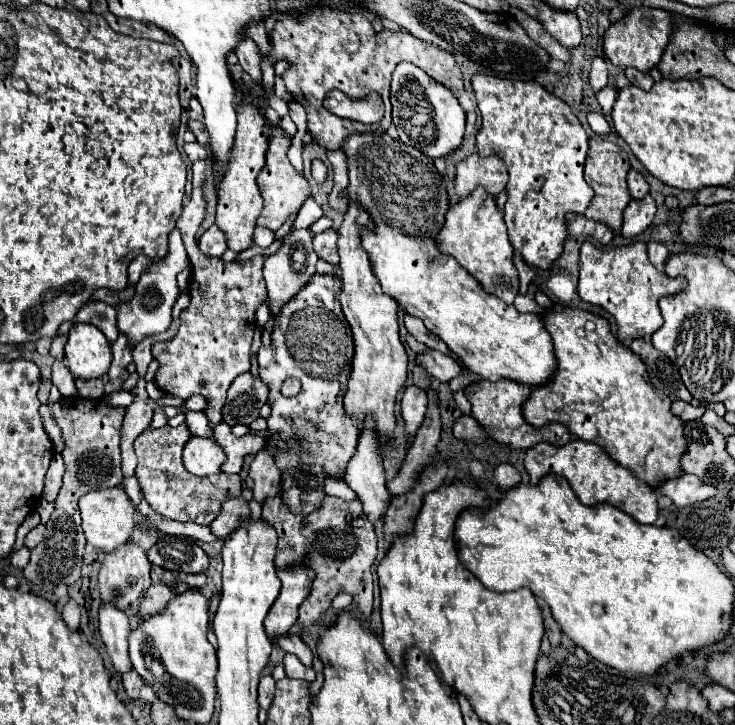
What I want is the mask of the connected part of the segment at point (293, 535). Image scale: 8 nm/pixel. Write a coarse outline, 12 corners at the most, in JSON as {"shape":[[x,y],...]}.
{"shape":[[277,496],[263,520],[279,536],[275,566],[317,574],[299,624],[339,592],[373,608],[373,524],[359,500],[325,496],[307,516]]}

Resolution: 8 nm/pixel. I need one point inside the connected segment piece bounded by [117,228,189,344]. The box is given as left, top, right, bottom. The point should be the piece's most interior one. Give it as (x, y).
(149, 311)

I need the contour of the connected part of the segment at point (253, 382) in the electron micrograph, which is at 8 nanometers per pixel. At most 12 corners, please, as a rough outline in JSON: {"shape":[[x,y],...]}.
{"shape":[[251,372],[239,374],[223,408],[229,426],[251,424],[269,388]]}

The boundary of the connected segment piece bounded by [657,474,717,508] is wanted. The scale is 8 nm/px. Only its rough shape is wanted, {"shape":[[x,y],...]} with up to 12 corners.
{"shape":[[693,474],[667,480],[657,492],[679,508],[717,494]]}

